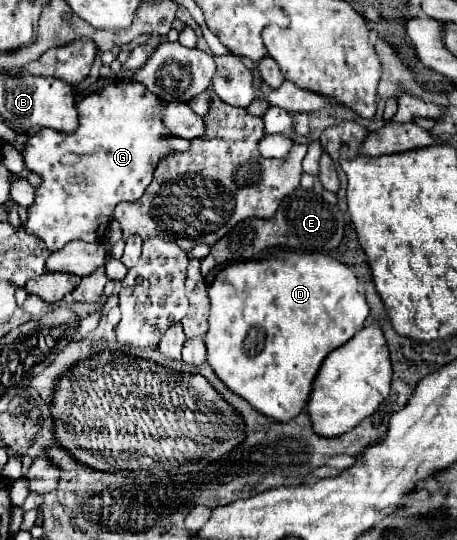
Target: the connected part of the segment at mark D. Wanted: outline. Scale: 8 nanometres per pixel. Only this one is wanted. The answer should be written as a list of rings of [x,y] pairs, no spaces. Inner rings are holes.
[[[284,252],[284,254],[274,254],[274,256],[268,256],[268,258],[262,258],[262,260],[248,260],[248,262],[238,262],[238,264],[228,264],[226,268],[222,268],[218,272],[218,276],[214,278],[214,282],[210,284],[208,288],[208,296],[210,296],[210,302],[212,302],[212,310],[210,310],[210,330],[206,334],[206,348],[208,348],[208,364],[214,368],[214,372],[218,374],[218,378],[230,388],[234,390],[238,396],[246,398],[258,412],[262,412],[264,416],[268,418],[274,418],[278,422],[288,422],[292,420],[294,416],[298,416],[306,402],[308,402],[308,396],[312,392],[312,382],[324,362],[324,358],[340,348],[342,344],[346,344],[366,322],[368,318],[368,304],[366,304],[366,298],[364,294],[360,292],[360,286],[358,286],[358,278],[354,276],[354,272],[326,256],[326,254],[298,254],[298,252]]]

